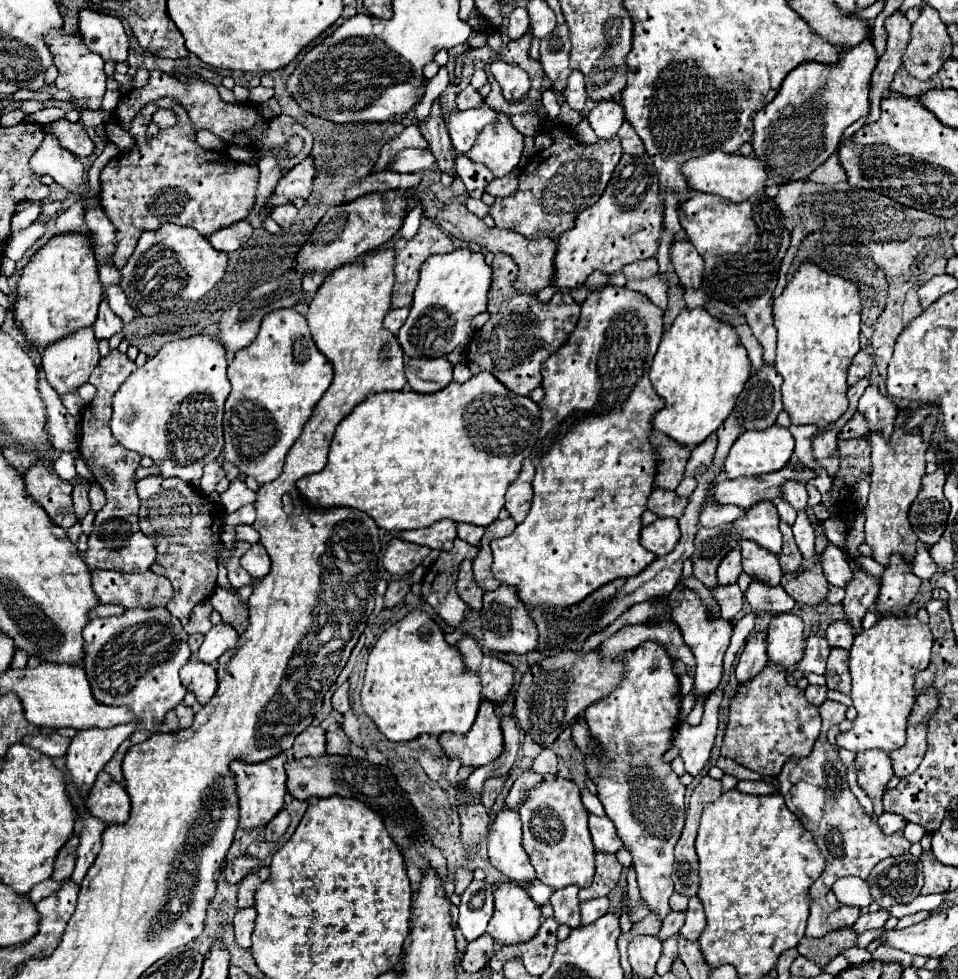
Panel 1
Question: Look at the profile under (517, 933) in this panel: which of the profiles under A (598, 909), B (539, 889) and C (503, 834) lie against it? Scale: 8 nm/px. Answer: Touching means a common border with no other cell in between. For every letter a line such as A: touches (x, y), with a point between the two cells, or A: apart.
A: apart
B: touches (531, 897)
C: touches (516, 884)

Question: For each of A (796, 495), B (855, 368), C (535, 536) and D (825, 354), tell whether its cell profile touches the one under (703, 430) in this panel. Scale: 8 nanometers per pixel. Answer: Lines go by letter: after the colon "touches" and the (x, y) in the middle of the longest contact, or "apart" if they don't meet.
A: apart
B: apart
C: touches (652, 385)
D: apart

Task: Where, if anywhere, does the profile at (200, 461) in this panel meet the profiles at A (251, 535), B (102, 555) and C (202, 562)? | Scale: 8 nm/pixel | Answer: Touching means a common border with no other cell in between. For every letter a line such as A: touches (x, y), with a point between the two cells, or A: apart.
A: apart
B: touches (111, 416)
C: touches (163, 478)

